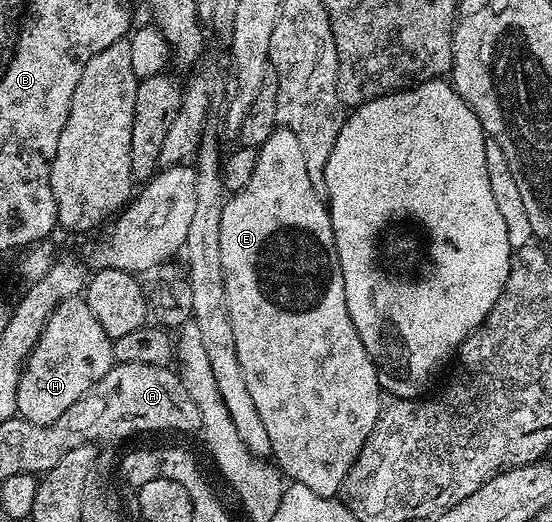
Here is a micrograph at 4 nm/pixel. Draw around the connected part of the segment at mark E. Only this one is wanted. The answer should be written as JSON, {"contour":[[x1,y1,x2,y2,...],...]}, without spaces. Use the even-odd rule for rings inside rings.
{"contour":[[281,128,274,130,264,144,257,147,256,168,252,172,252,180,244,184,242,190,233,191,226,199,226,206,220,216,220,264,224,268,224,292,228,304,228,316,232,320,232,336,236,339,236,360,240,360,240,369,244,371,244,380,248,384,248,392,256,404,256,412,260,412,260,420,268,432,270,452,277,469,291,483,299,482,312,488,316,496,334,498,341,491,344,480,356,460,356,456,364,448,368,436,382,410,384,391,378,383,378,370,374,361,368,356,360,336,356,332,356,324,352,324,352,316,348,316,348,300,344,300,344,272,340,272,340,260,336,252,336,240,332,236,332,220,327,199,312,188,312,180,308,180,308,167,304,164,304,151,300,149,300,140,292,136,292,132]]}

